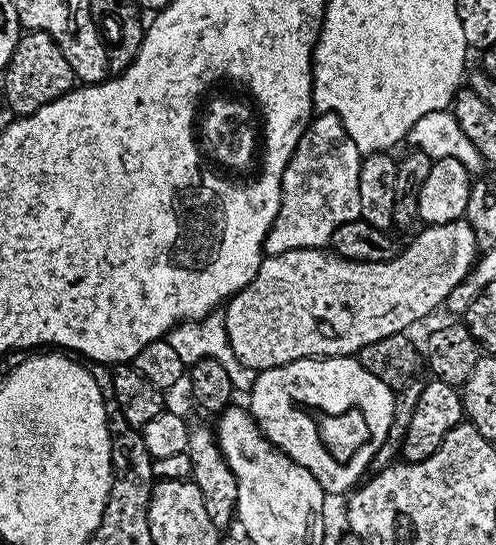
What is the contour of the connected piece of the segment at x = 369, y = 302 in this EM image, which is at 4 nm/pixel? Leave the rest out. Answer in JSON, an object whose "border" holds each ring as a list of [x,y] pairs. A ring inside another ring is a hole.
{"border":[[[464,219],[453,221],[452,223],[427,225],[419,228],[419,230],[419,233],[414,237],[414,242],[407,249],[405,246],[398,256],[391,259],[391,261],[381,261],[380,263],[349,261],[335,255],[333,252],[327,251],[325,248],[293,249],[292,251],[284,251],[275,257],[263,256],[254,278],[240,292],[235,293],[229,301],[225,302],[224,305],[224,310],[226,309],[226,313],[224,312],[226,334],[228,335],[228,343],[236,355],[236,359],[240,359],[240,363],[244,363],[252,370],[261,371],[287,365],[296,359],[304,359],[305,357],[348,357],[357,355],[361,349],[368,347],[368,343],[376,343],[388,335],[406,333],[409,330],[409,325],[414,325],[417,321],[424,320],[437,305],[439,307],[445,302],[446,297],[454,287],[468,278],[471,268],[480,253],[478,244],[476,243],[476,235],[472,231],[470,224]]]}

